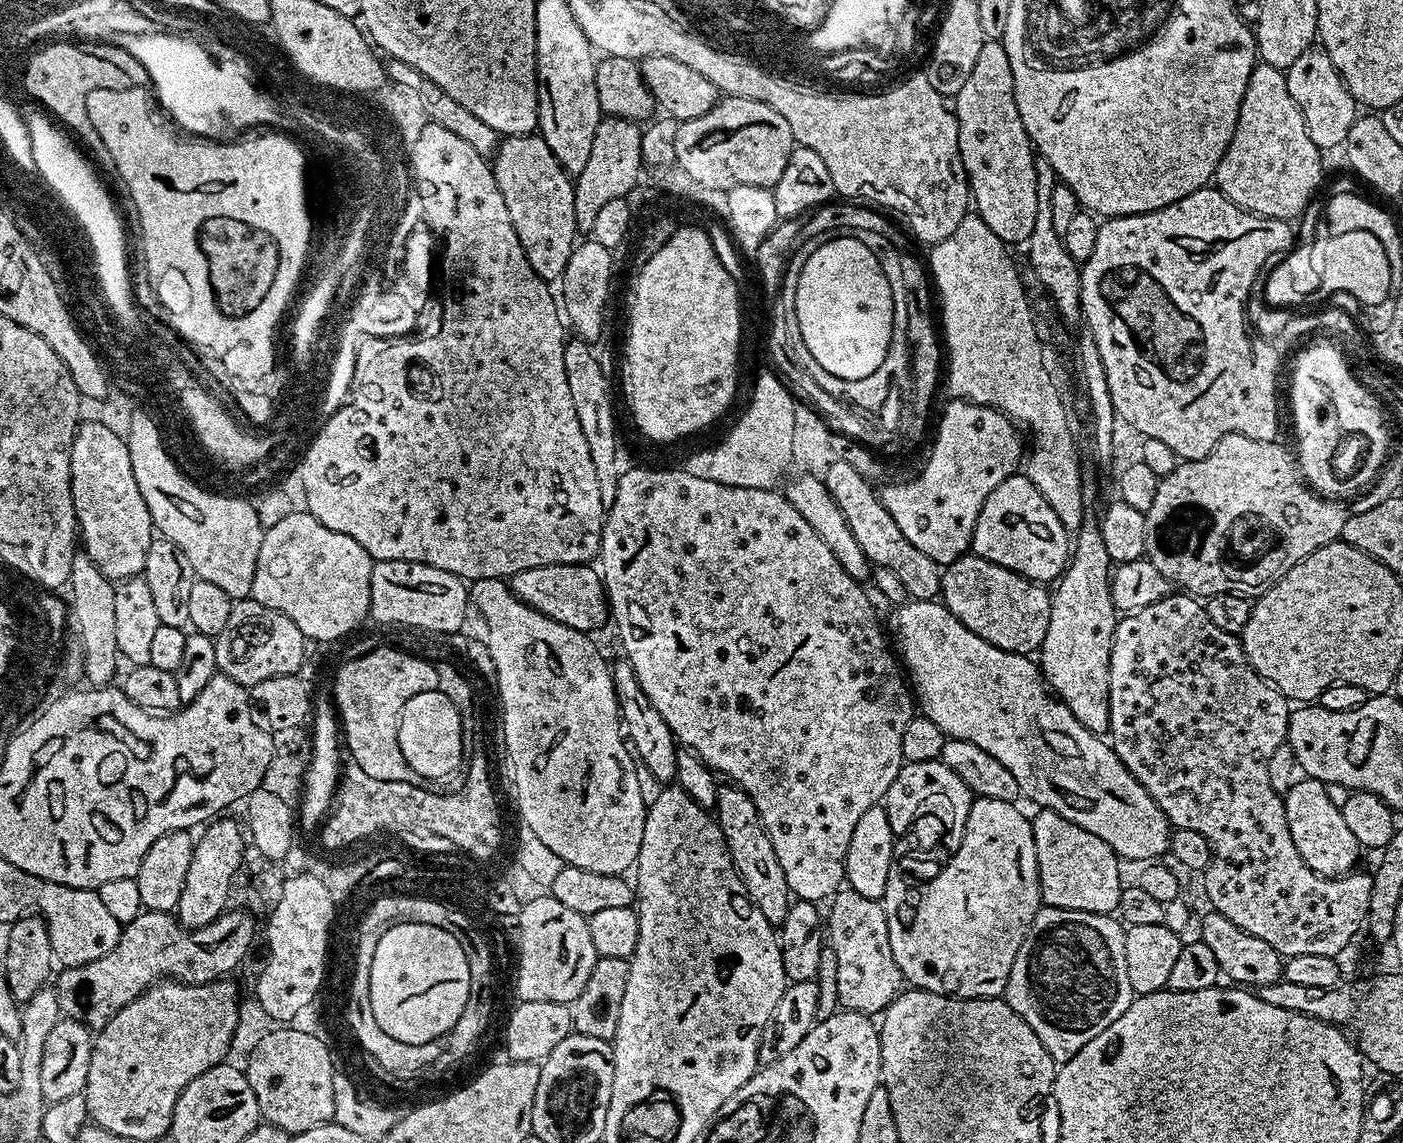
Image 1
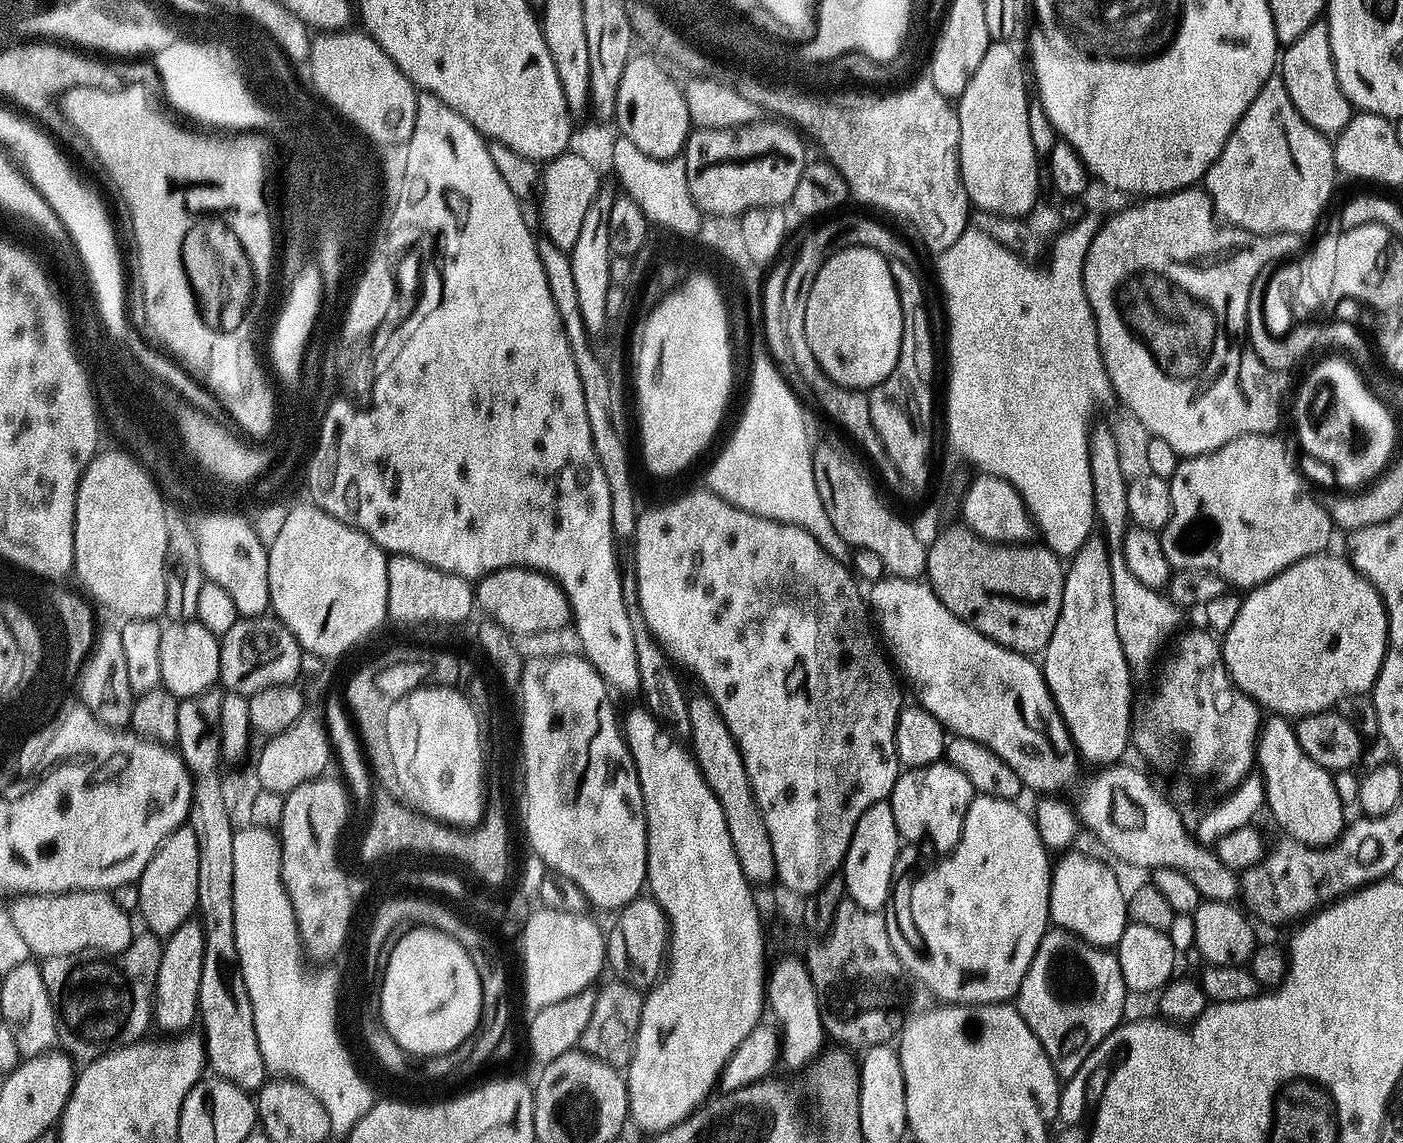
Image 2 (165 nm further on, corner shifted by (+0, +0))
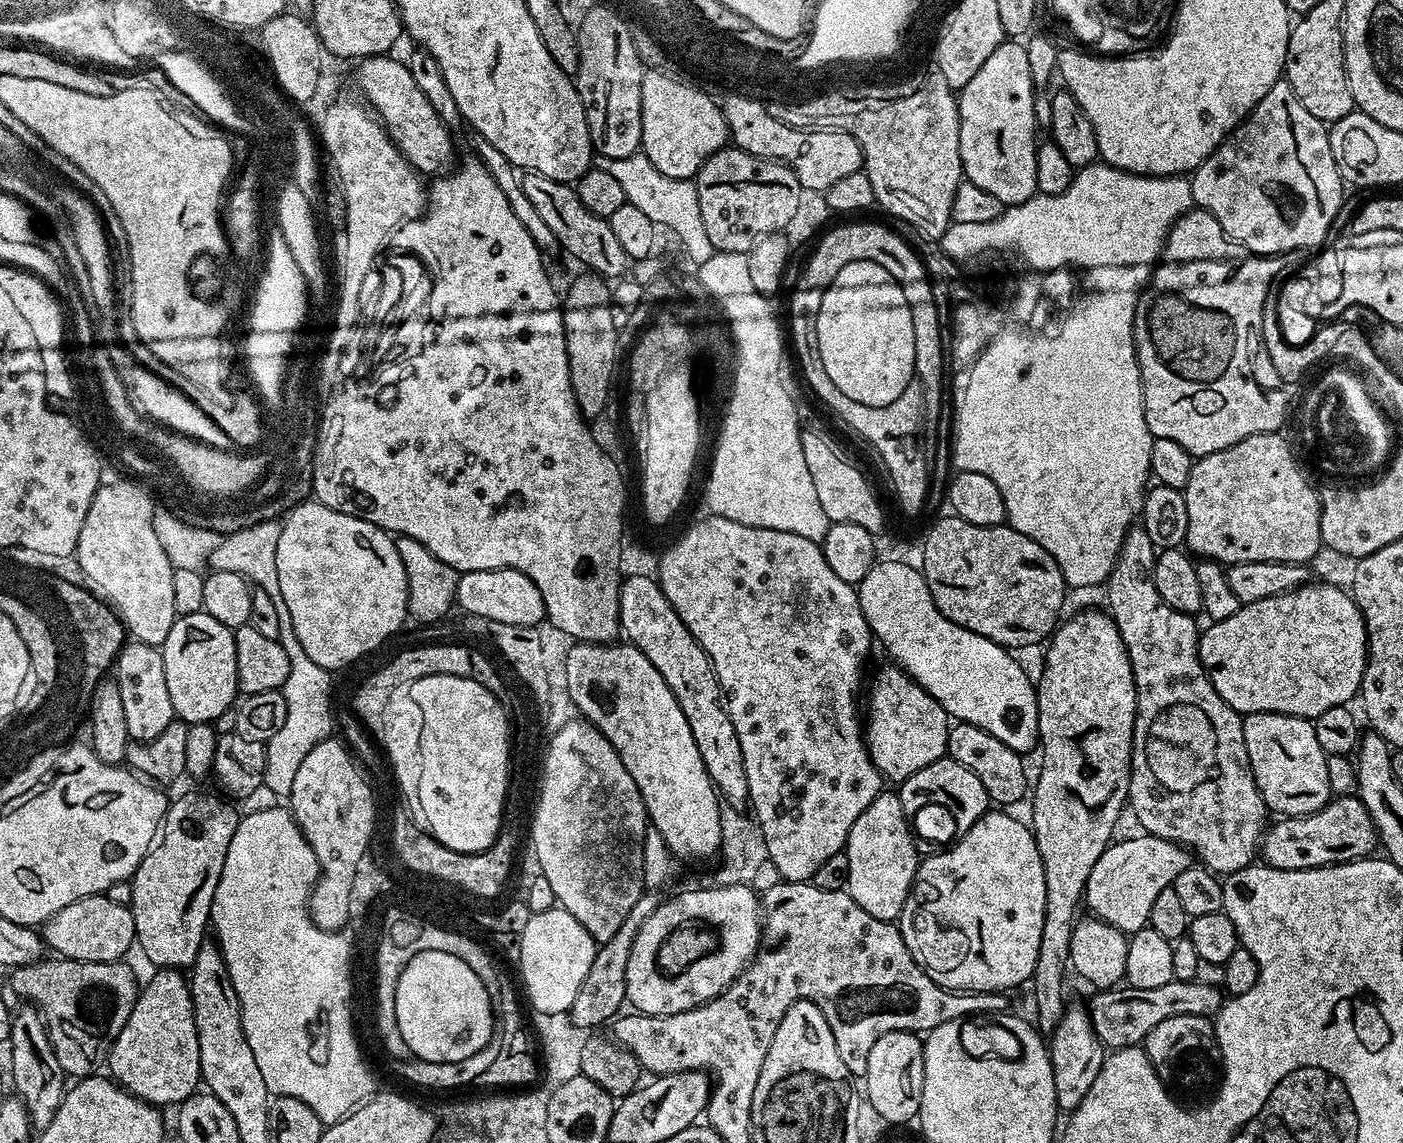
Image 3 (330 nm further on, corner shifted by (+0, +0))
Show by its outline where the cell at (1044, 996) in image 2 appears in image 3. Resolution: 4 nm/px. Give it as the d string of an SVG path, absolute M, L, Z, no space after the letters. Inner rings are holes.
M1065 1007L1064 1017L1056 1031L1050 1036L1050 1055L1052 1057L1052 1073L1054 1074L1054 1094L1056 1107L1061 1113L1071 1114L1086 1098L1094 1078L1098 1078L1098 1070L1104 1067L1106 1049L1094 1034L1092 1021L1088 1018L1087 1007Z

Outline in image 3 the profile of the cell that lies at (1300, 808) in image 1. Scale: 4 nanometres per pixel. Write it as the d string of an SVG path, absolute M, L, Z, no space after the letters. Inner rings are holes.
M1249 712L1243 717L1243 722L1246 754L1250 758L1254 782L1262 794L1265 806L1273 813L1280 812L1276 814L1281 817L1305 816L1326 807L1334 796L1332 776L1328 773L1330 757L1324 753L1322 746L1318 746L1315 723L1300 716L1283 716L1277 712Z

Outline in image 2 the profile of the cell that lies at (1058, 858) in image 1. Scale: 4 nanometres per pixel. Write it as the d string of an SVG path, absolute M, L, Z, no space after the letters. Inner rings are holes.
M1068 850L1059 861L1055 861L1052 869L1052 885L1050 886L1050 898L1048 899L1048 915L1051 923L1058 928L1064 928L1075 936L1081 936L1085 942L1095 948L1115 949L1116 943L1122 938L1128 919L1128 901L1125 889L1120 889L1120 880L1100 860L1087 856L1084 852L1072 852Z

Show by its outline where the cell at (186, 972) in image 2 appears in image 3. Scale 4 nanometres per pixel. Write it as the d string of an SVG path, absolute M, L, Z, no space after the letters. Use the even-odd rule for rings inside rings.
M162 968L153 973L139 989L134 1010L110 1050L106 1068L111 1079L139 1100L179 1106L196 1095L202 1084L192 990L183 971Z

